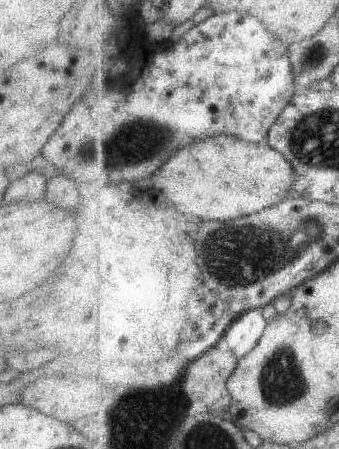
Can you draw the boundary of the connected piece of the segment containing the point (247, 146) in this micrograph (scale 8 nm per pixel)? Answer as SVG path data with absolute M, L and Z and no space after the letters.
M214 135L194 141L178 149L163 166L153 174L155 188L163 192L181 212L195 214L203 221L235 220L282 202L293 192L295 176L291 164L281 152L274 150L268 143L262 144L245 141L230 135Z

